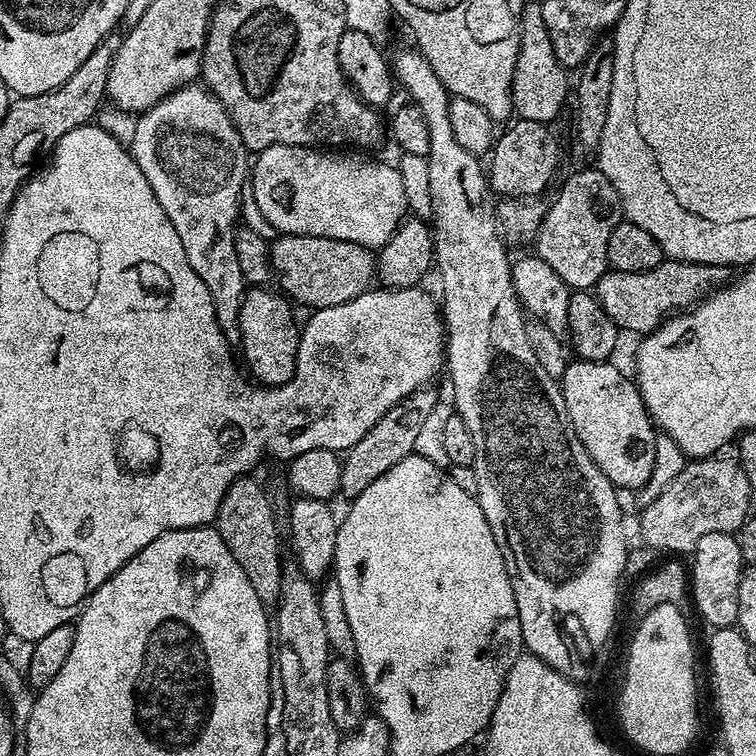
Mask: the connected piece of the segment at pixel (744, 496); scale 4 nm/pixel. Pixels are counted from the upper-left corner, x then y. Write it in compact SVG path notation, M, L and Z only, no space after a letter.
M722 457L696 458L685 463L678 477L671 480L662 494L649 501L640 520L640 532L650 547L684 556L696 548L703 535L734 534L745 523L753 495L749 479L737 459Z

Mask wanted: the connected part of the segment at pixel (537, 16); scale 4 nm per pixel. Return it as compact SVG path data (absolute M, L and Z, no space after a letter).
M525 3L520 19L520 49L518 62L514 66L512 79L512 111L521 120L542 122L551 125L552 119L570 100L569 73L560 65L554 54L554 42L550 42L550 30L542 22L542 10L539 3Z

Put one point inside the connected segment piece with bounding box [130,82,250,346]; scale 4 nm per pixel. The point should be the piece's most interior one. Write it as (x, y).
(187, 145)

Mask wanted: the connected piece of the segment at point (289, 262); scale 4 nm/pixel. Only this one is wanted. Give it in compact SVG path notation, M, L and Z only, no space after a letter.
M285 233L271 243L270 255L281 291L297 305L308 306L310 310L356 300L373 287L378 276L378 260L373 249L342 239Z

